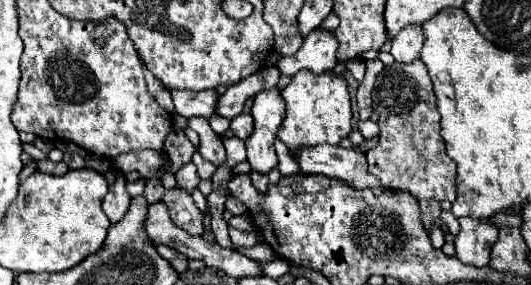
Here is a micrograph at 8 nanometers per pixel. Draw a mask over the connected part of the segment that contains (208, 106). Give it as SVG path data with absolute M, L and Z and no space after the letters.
M170 90L174 98L176 112L184 118L192 116L204 116L212 118L216 114L218 104L218 92L216 90L204 90L204 92L192 92L192 90Z

